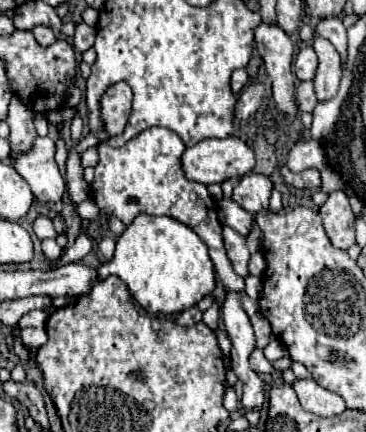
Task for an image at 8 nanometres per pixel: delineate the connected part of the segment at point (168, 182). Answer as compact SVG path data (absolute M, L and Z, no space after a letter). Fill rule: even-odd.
M151 128L121 148L113 148L103 142L97 146L97 152L99 152L99 164L95 166L95 180L89 186L89 194L95 200L95 204L105 212L113 212L125 226L131 224L137 214L171 216L189 226L207 244L215 274L223 284L225 292L239 294L245 314L253 316L259 306L245 294L243 278L233 272L231 262L225 254L217 204L213 202L203 184L183 178L181 170L181 154L185 152L183 140L169 128Z

